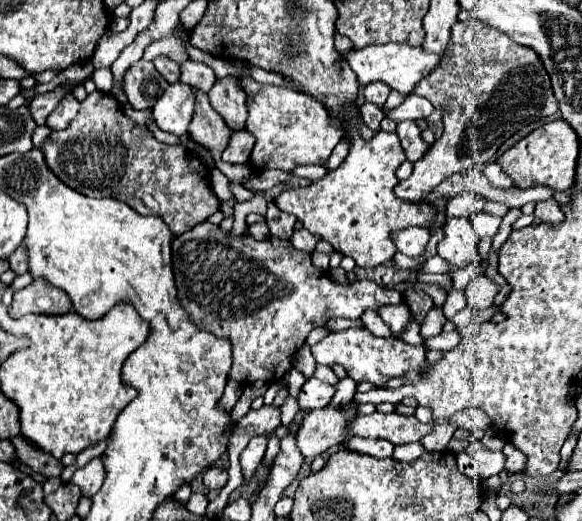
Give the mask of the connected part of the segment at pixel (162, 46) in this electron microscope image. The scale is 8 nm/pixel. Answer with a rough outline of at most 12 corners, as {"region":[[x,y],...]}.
{"region":[[164,36],[150,42],[144,60],[168,56],[182,64],[188,60],[182,40]]}

